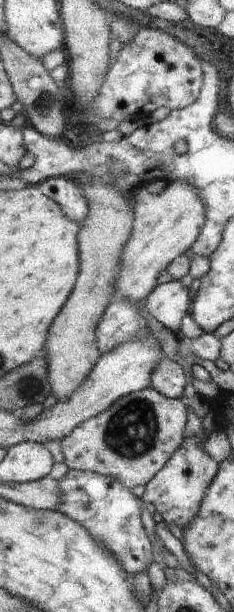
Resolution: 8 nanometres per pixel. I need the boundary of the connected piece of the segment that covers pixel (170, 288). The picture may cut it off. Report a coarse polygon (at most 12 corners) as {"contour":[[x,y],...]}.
{"contour":[[179,280],[159,285],[146,310],[181,341],[194,299]]}

